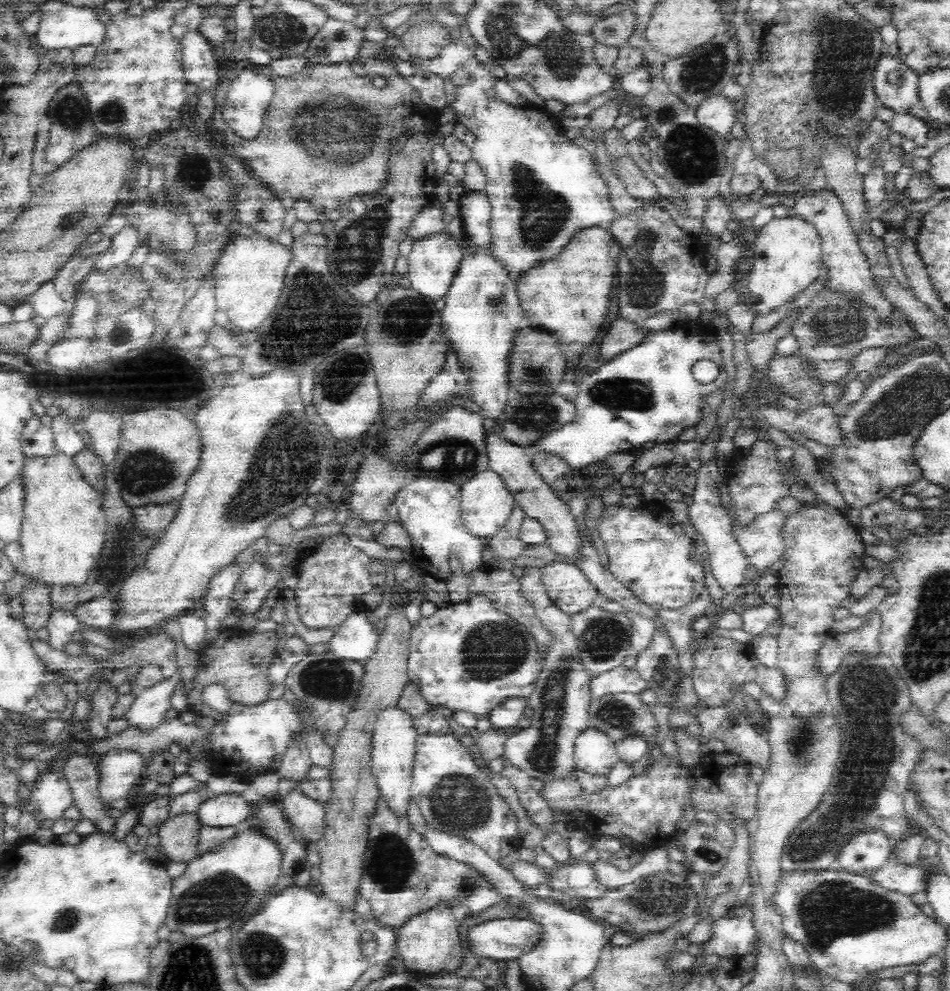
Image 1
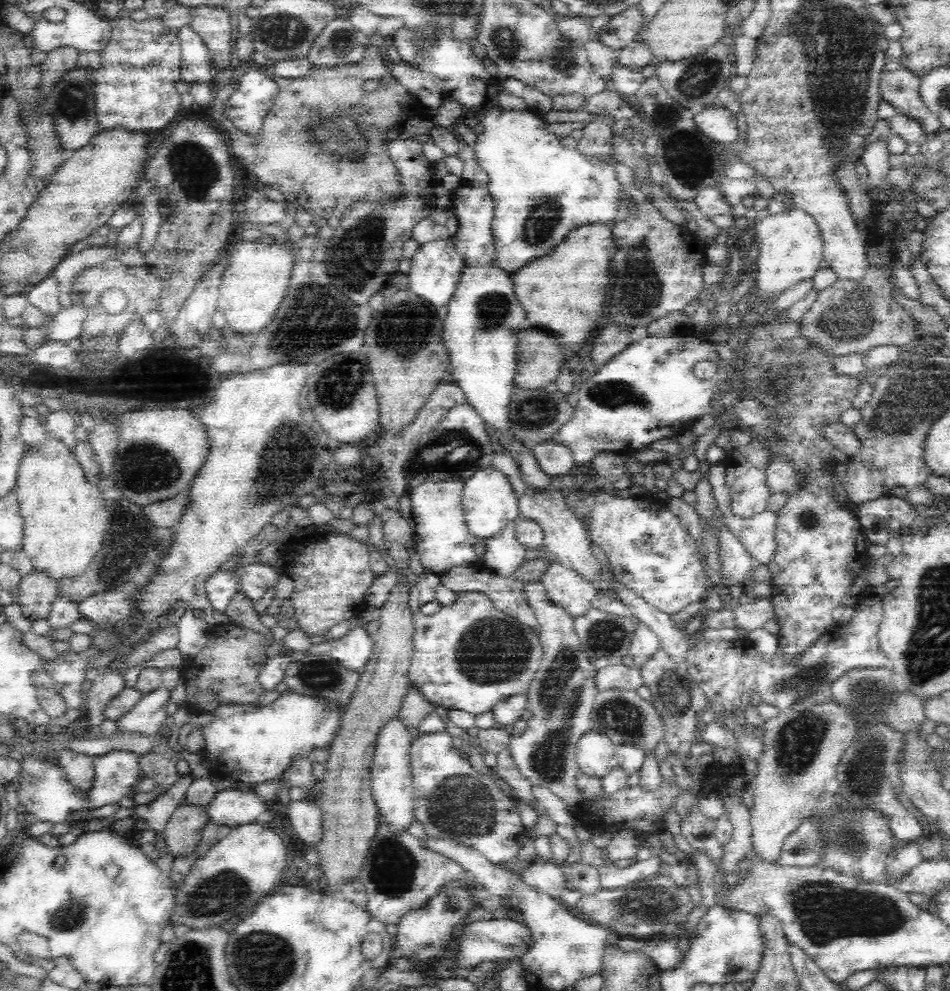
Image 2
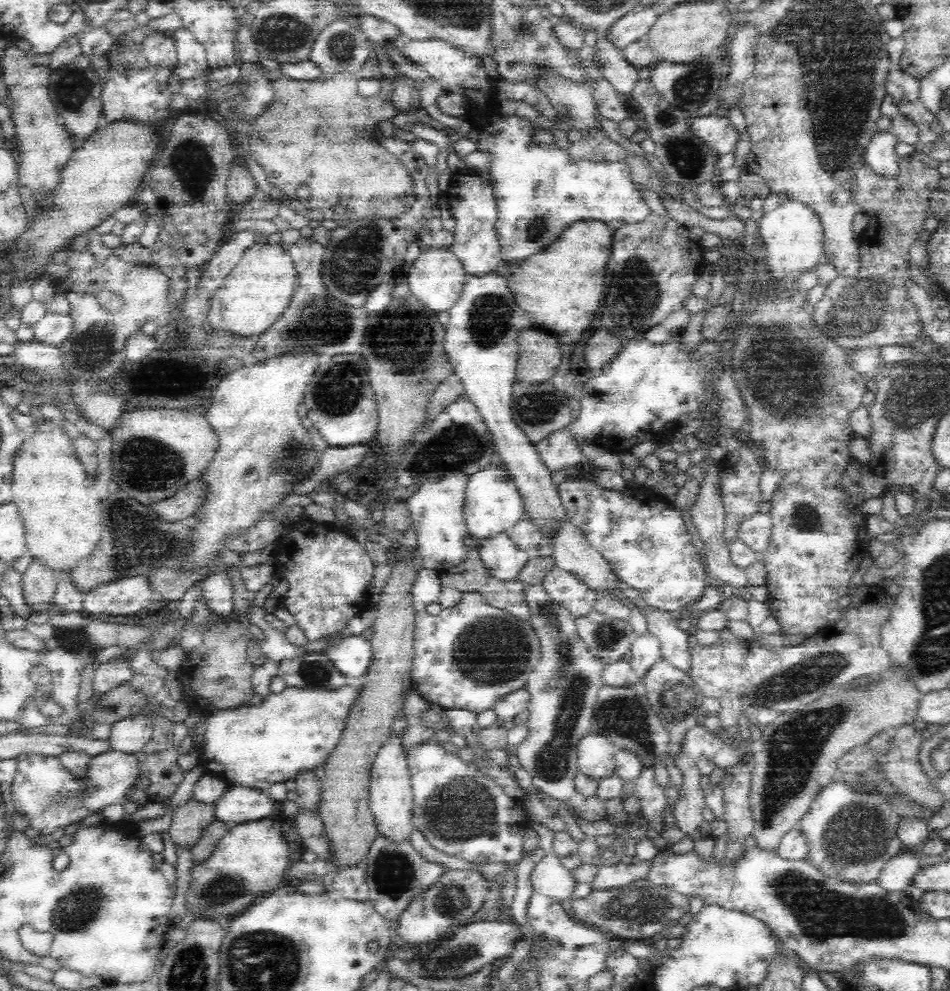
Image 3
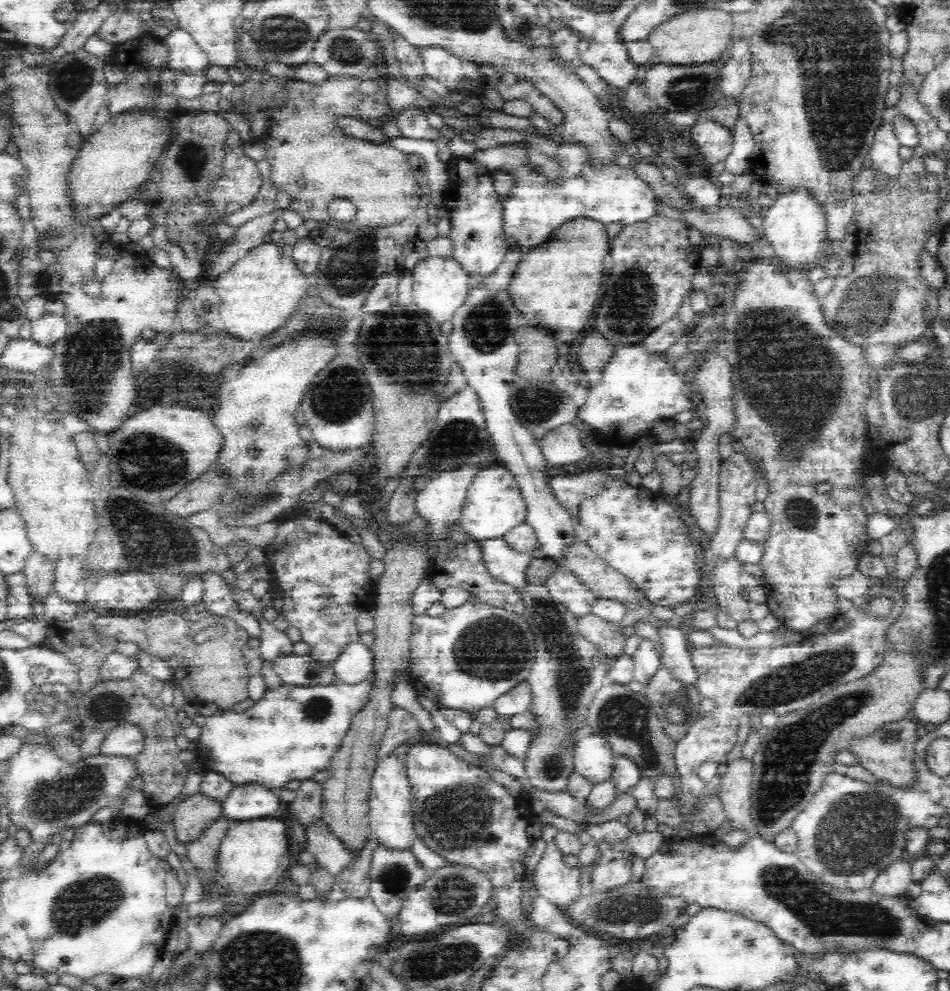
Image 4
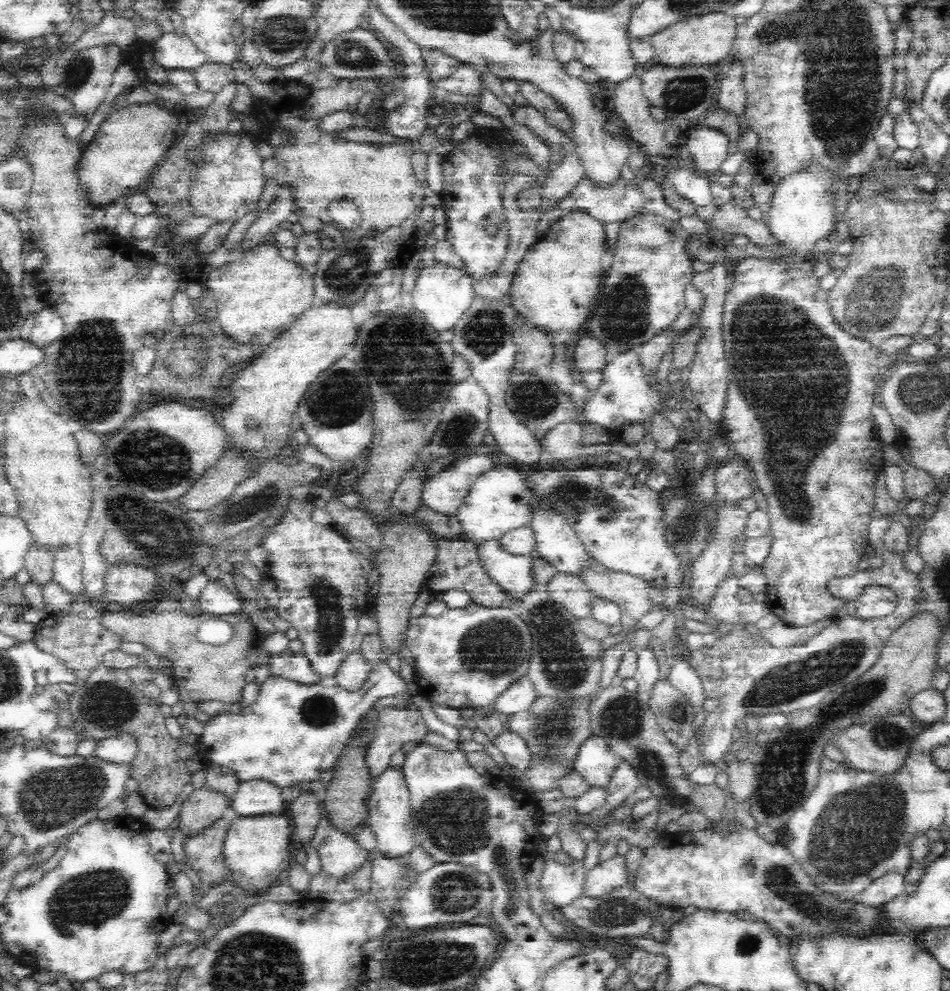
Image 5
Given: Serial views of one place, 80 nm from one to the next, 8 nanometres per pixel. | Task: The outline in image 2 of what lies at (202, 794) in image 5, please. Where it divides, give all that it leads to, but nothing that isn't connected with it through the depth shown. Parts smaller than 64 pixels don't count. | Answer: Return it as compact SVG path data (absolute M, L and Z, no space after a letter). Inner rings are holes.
M179 805L164 827L165 846L174 857L193 855L202 829L208 824L203 807Z

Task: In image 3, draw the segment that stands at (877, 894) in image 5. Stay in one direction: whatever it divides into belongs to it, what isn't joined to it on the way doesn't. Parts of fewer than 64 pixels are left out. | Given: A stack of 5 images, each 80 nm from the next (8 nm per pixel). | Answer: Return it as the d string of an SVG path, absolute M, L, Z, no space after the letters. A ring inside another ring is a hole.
M904 848L886 862L876 882L889 891L904 891L918 872L920 856L918 850Z

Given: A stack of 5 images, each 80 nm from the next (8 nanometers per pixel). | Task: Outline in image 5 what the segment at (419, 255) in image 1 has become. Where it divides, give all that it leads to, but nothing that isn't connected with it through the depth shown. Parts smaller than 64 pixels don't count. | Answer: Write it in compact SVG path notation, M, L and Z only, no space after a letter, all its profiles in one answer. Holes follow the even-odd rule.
M436 261L426 268L419 269L415 287L410 296L412 306L421 313L424 312L424 318L439 333L453 328L474 298L473 280L463 269L455 268L453 265L442 263L442 261Z

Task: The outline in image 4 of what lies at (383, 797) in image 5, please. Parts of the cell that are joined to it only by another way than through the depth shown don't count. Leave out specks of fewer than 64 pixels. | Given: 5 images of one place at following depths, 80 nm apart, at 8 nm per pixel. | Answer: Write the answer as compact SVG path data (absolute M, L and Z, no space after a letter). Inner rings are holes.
M392 749L390 754L380 758L371 778L369 819L373 838L392 849L411 847L415 835L412 803L413 796L405 762L399 758L397 750Z

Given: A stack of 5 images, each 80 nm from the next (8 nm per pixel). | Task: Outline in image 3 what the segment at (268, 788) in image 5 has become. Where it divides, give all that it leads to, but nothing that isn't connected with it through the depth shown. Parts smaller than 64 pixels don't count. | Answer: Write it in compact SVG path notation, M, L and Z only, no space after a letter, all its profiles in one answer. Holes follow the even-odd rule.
M229 787L213 803L215 820L231 827L272 817L274 800L262 790Z

